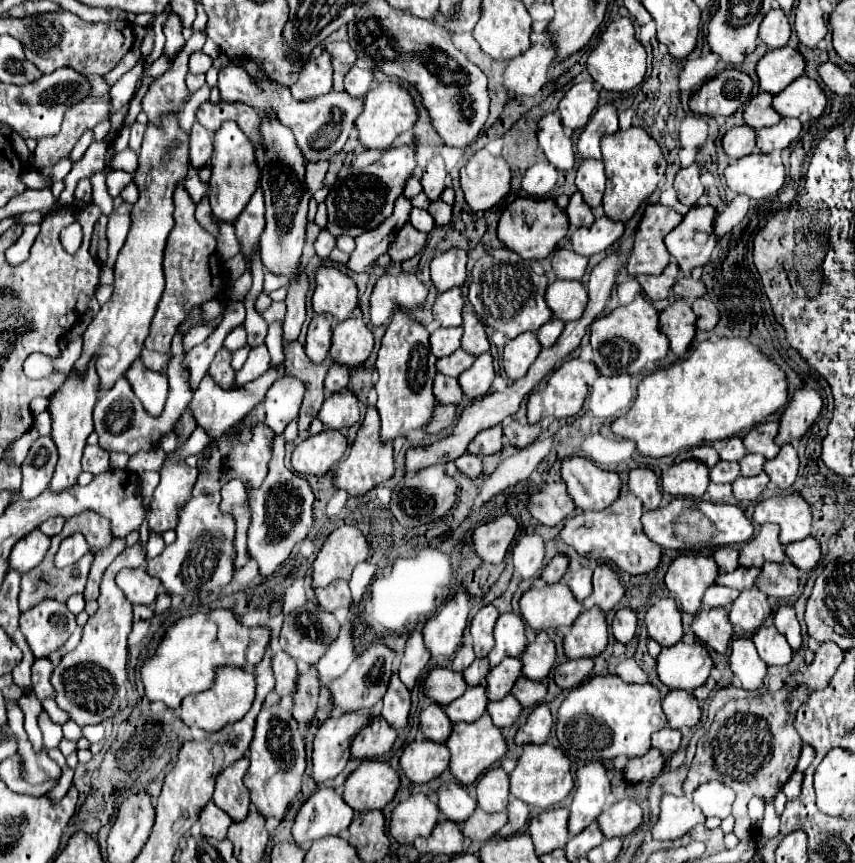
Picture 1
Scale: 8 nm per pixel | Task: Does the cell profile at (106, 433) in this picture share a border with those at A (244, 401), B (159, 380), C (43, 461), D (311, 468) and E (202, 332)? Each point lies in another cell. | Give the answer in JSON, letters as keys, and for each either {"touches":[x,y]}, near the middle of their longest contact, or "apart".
{"A":{"touches":[191,399]},"B":{"touches":[141,401]},"C":"apart","D":"apart","E":{"touches":[182,345]}}

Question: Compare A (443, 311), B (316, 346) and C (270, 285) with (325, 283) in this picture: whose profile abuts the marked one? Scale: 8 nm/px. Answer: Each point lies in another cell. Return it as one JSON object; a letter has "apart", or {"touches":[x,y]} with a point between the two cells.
{"A":"apart","B":{"touches":[327,314]},"C":"apart"}

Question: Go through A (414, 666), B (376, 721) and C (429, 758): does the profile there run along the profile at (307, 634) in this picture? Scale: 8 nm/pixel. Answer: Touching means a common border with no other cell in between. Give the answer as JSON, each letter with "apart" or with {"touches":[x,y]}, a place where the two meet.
{"A":"apart","B":"apart","C":"apart"}

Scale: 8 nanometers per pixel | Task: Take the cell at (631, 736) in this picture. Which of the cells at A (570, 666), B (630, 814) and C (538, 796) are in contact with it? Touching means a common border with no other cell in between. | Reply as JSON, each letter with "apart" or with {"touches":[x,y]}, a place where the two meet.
{"A":{"touches":[582,682]},"B":"apart","C":{"touches":[565,754]}}

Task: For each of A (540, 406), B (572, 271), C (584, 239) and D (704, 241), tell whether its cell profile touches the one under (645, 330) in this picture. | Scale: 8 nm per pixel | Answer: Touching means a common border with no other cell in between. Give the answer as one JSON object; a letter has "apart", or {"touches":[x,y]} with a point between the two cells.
{"A":{"touches":[595,366]},"B":"apart","C":"apart","D":"apart"}

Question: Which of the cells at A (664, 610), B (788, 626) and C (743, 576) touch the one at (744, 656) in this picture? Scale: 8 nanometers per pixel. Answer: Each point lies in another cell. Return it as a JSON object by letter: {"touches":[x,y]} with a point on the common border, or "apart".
{"A":"apart","B":"apart","C":"apart"}

